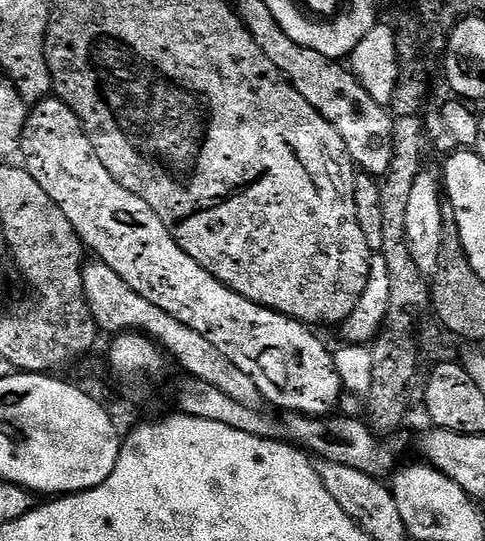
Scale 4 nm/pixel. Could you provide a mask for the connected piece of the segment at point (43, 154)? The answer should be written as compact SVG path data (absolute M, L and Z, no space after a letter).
M46 98L32 105L27 126L23 130L19 156L31 178L35 178L35 182L39 182L39 186L51 194L55 206L67 214L81 243L96 259L111 266L111 270L115 270L115 274L119 274L119 278L123 278L123 282L127 282L135 294L147 298L148 302L159 306L164 313L183 322L184 326L203 334L208 342L217 346L255 382L264 399L274 409L302 412L305 416L328 416L336 409L333 407L343 397L341 379L333 361L334 353L325 349L324 342L313 333L316 331L300 320L293 320L290 316L235 294L223 282L203 270L203 266L199 266L199 262L195 262L195 258L191 258L191 254L184 252L175 238L171 238L167 226L159 222L155 210L151 210L143 198L131 194L131 190L119 186L119 182L111 178L111 170L99 162L99 154L95 154L95 146L91 146L79 118L62 100Z

